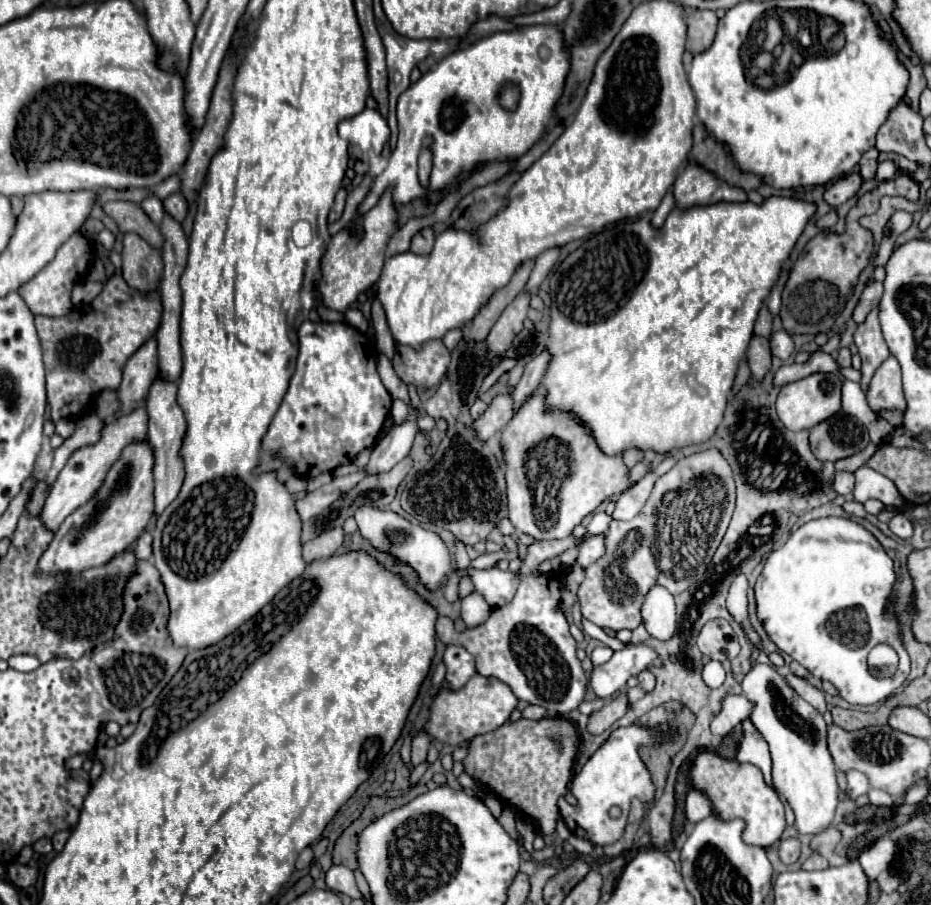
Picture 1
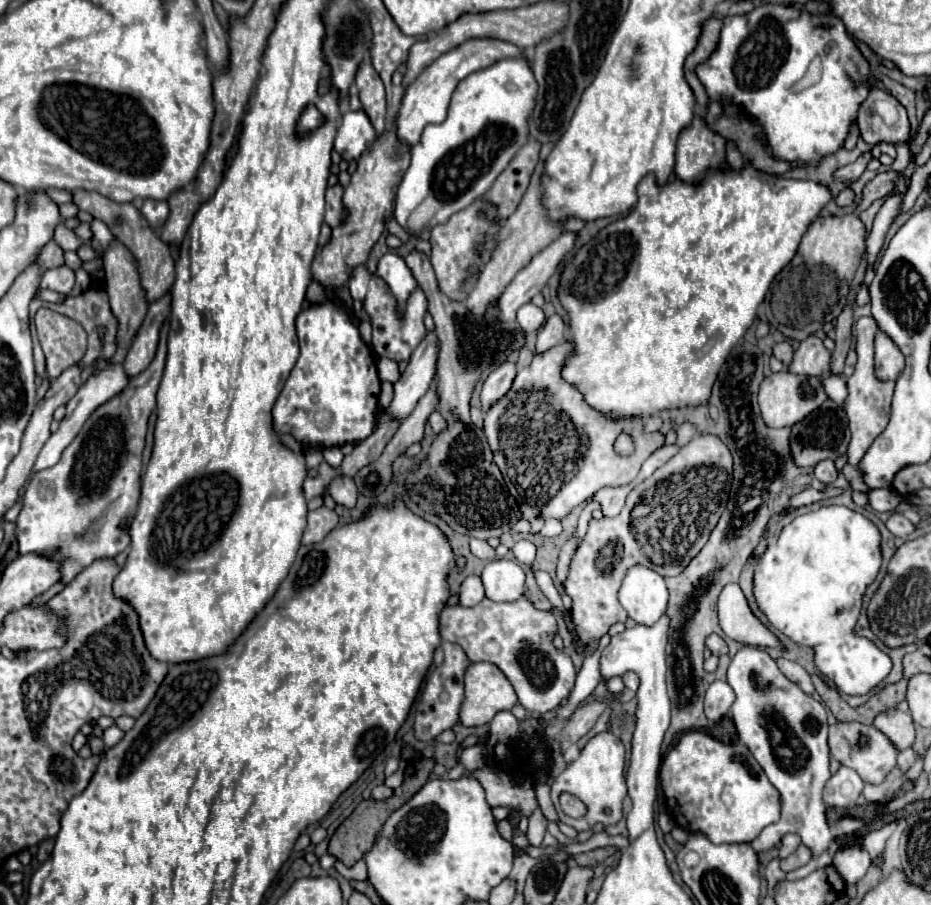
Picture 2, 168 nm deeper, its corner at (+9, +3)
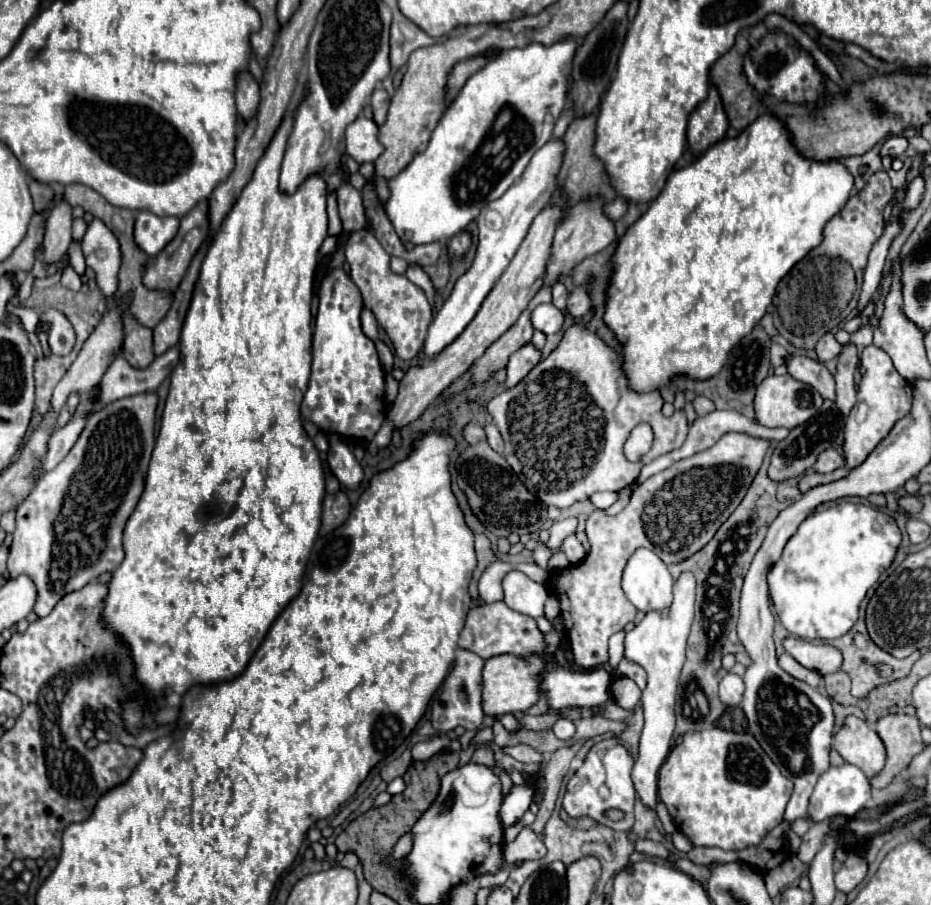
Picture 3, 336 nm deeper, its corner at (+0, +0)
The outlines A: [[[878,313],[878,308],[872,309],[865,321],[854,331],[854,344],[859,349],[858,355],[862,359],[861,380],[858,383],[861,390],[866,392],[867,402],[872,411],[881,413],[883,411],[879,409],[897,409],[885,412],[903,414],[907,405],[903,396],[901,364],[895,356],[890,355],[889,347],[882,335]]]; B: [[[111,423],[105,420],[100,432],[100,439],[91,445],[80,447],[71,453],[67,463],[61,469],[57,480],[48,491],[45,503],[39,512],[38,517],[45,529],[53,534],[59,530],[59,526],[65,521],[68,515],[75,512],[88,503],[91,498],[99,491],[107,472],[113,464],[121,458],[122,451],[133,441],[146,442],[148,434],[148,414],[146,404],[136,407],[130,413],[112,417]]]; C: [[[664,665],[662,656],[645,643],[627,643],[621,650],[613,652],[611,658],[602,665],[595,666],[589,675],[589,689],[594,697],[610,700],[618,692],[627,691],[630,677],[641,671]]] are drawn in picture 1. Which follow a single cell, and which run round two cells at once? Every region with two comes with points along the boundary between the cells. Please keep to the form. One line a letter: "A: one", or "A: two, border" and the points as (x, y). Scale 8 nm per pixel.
A: two, border (890, 355), (874, 371), (866, 391)
B: one
C: one

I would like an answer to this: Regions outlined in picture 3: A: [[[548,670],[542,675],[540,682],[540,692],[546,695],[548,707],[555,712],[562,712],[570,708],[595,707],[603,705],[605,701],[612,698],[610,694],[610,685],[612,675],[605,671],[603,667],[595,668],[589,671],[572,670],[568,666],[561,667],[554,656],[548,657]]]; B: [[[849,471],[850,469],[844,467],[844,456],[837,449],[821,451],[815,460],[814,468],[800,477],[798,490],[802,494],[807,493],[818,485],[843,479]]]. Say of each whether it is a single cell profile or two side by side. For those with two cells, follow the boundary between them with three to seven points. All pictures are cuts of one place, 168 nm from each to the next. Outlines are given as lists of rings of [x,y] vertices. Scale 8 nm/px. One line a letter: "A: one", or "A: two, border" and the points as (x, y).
A: one
B: two, border (843, 467), (839, 466), (825, 473), (813, 470)

